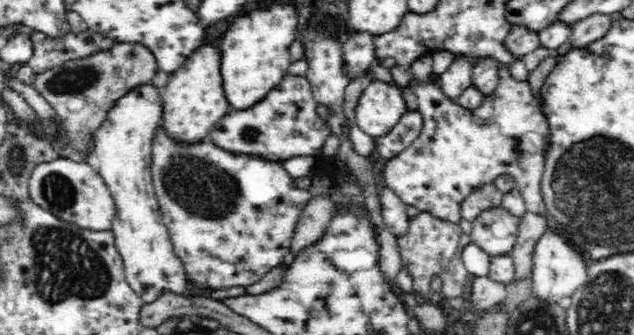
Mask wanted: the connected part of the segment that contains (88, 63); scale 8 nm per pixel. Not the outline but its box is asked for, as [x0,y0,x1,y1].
[33,43,158,160]

